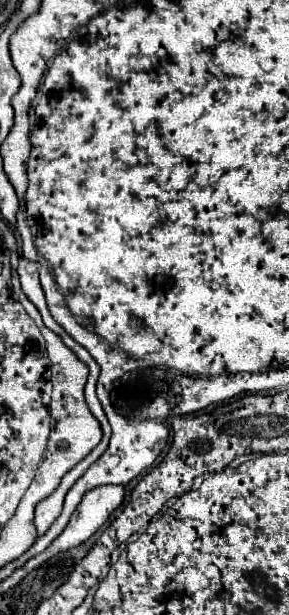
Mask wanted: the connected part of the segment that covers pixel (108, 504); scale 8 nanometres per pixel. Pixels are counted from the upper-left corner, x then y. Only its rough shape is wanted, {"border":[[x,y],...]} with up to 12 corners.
{"border":[[125,489],[87,491],[51,545],[81,545],[123,503]]}

